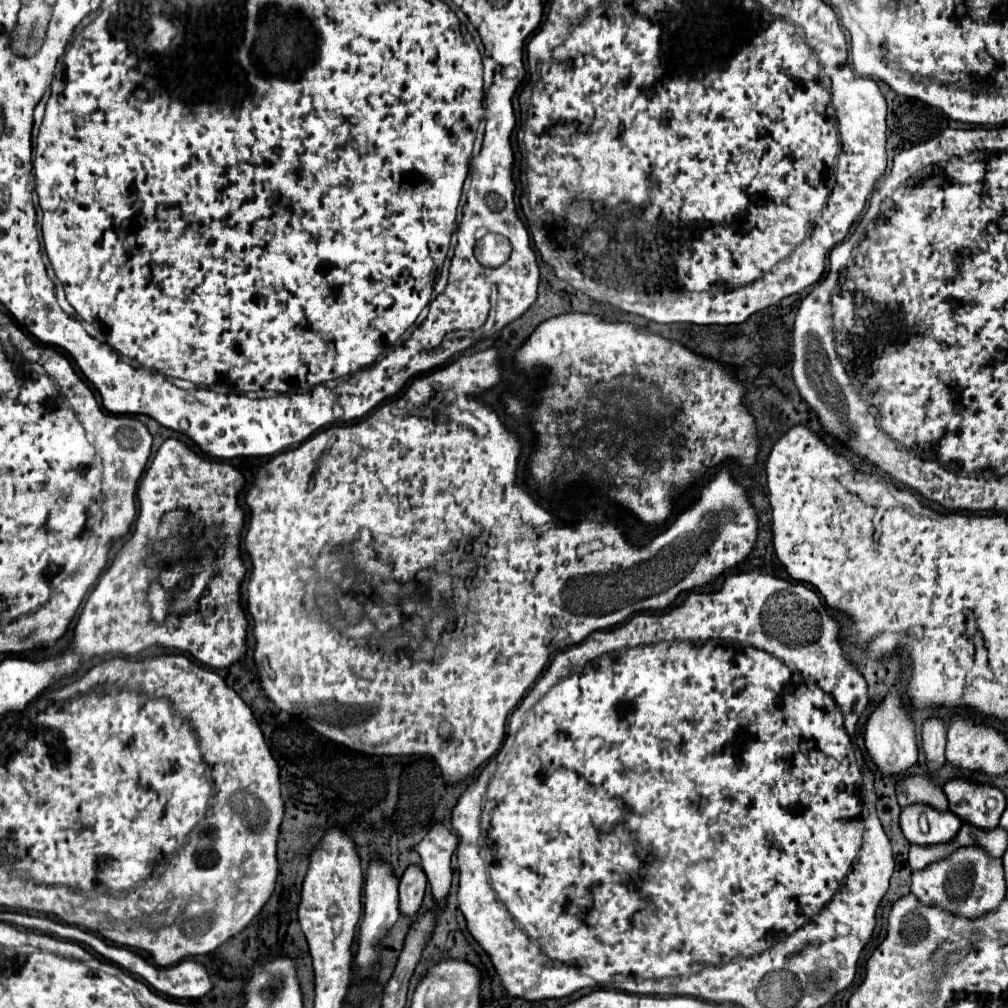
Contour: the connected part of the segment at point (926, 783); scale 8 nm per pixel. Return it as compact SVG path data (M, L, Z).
M913 775L901 781L897 785L897 799L901 809L909 805L929 805L937 811L947 811L947 799L943 789L923 775Z

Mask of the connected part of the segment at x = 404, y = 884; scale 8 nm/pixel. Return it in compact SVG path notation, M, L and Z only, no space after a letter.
M411 865L401 881L399 881L399 913L405 917L415 917L417 911L421 909L421 901L425 895L425 873L421 867Z

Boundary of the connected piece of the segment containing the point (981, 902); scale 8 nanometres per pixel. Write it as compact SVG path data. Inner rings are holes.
M977 847L969 851L957 851L945 859L945 863L933 863L933 867L925 867L925 871L913 875L911 893L917 897L921 905L939 907L957 917L977 919L981 915L997 911L999 903L1005 899L1005 879L1001 879L1001 859L997 863L989 863Z

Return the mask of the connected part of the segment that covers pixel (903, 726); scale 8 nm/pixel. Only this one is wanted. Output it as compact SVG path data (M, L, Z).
M891 691L887 699L871 713L865 729L865 747L875 765L875 769L883 777L893 777L905 773L917 761L917 741L915 741L915 725L905 713L905 705L899 699L897 691Z

